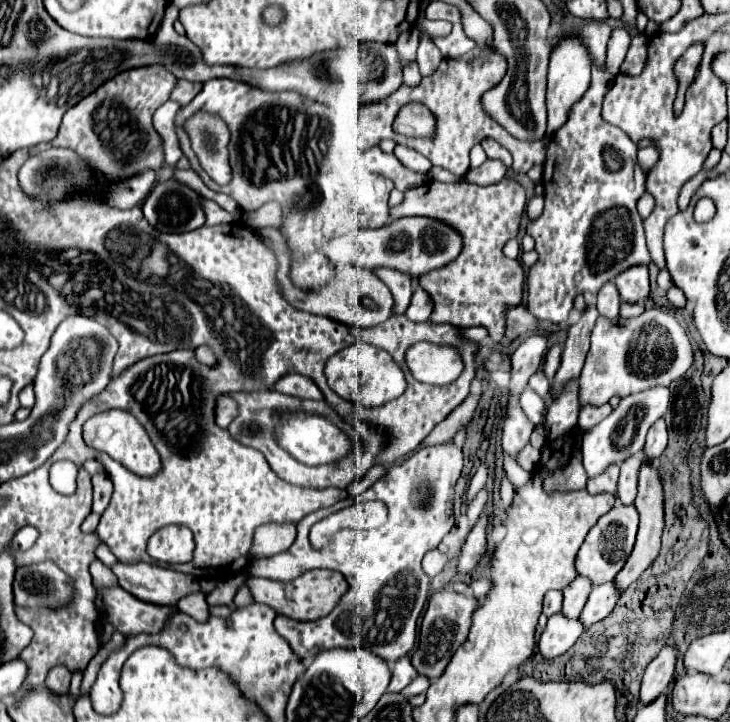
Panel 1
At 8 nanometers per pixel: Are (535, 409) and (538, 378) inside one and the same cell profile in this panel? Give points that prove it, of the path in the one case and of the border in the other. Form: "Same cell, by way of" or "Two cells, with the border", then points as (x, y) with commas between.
Two cells, with the border (528, 387), (534, 390), (534, 392), (536, 392), (538, 396), (541, 396), (544, 400), (547, 401)

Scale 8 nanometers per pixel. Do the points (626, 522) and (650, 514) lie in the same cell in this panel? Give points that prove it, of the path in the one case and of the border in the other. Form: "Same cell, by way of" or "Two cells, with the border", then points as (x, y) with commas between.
Two cells, with the border (615, 579), (623, 569), (623, 566), (625, 566), (627, 558), (631, 555), (636, 542), (640, 516), (639, 511), (634, 505)

